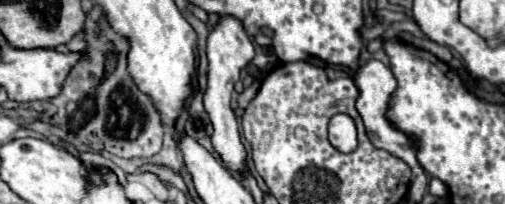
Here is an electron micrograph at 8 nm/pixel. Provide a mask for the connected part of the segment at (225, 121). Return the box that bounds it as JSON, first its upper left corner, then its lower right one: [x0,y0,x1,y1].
[204,16,254,176]

